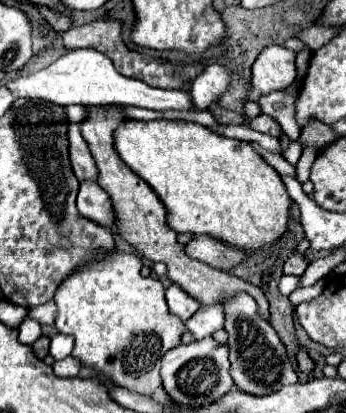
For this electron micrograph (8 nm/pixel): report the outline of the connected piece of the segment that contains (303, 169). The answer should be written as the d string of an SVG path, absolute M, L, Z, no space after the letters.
M305 148L305 150L303 150L303 154L301 154L299 162L297 162L297 176L295 176L301 184L307 182L307 178L309 178L309 168L311 168L315 156L317 156L317 150L315 150L315 148Z

